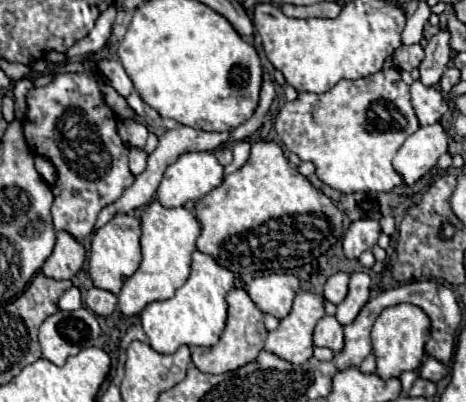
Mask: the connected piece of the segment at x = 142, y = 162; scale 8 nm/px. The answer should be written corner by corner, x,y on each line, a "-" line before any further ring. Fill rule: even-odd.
130,148
130,172
134,176
140,176
146,170
146,158
148,158
148,154
144,150

